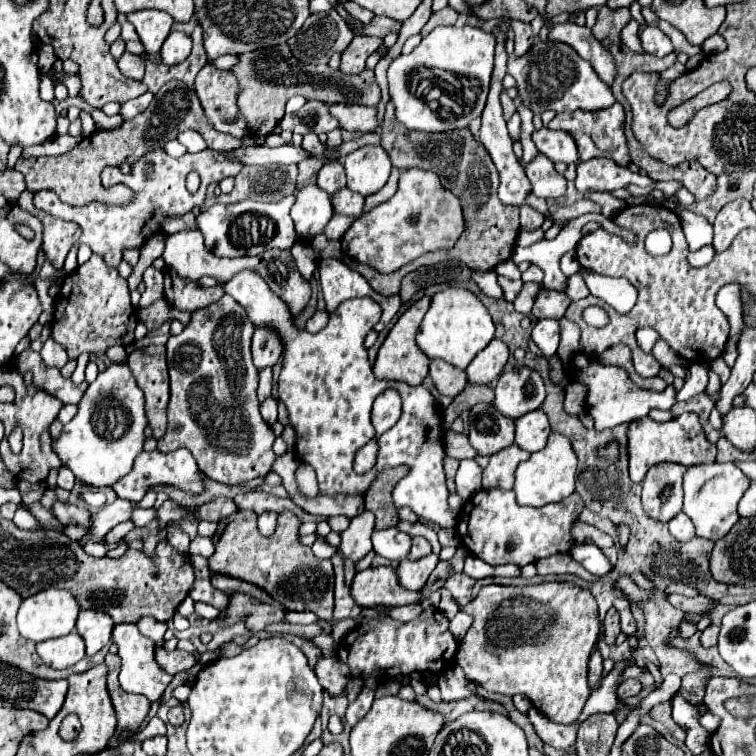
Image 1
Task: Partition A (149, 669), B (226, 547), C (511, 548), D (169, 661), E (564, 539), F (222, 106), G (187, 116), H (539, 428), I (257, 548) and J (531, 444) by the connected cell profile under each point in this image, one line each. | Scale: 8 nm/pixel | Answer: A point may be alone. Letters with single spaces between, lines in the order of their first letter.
A
B I
C E
D
F
G
H J

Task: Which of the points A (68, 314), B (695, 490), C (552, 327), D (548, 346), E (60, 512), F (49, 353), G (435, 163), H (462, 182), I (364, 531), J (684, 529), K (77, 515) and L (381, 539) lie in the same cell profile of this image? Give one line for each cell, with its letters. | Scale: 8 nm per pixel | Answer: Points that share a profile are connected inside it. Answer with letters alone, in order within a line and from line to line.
A
B
C D
E K
F
G H
I
J
L

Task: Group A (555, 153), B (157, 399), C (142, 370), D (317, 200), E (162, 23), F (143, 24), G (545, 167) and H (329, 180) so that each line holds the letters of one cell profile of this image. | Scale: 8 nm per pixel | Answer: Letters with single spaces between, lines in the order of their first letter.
A
B C
D
E F
G
H

